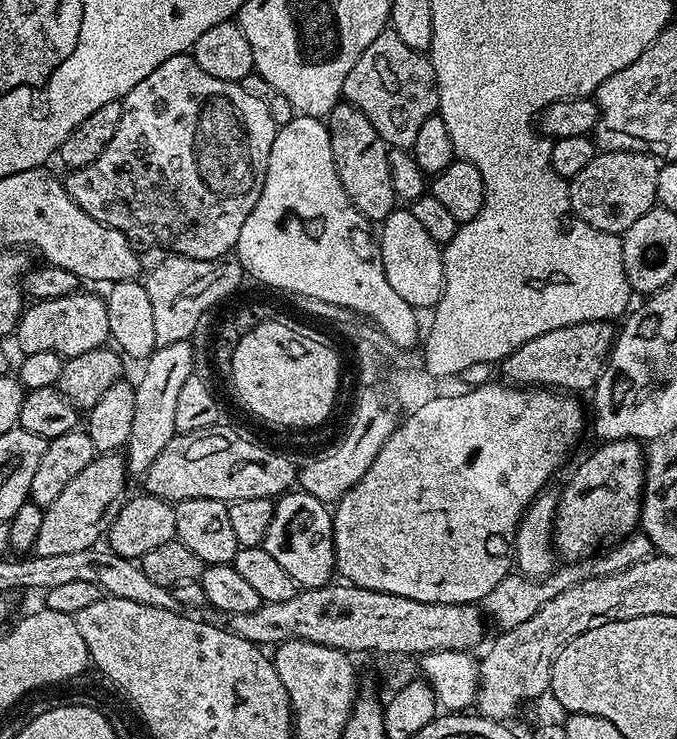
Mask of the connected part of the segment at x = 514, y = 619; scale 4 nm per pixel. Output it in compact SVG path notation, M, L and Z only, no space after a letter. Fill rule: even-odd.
M643 534L625 535L617 544L620 545L610 549L605 556L597 555L587 562L572 562L564 566L568 568L557 567L550 576L537 578L523 574L509 574L506 578L502 578L502 582L498 582L498 586L494 586L494 590L490 590L490 594L486 594L486 598L482 602L487 619L491 623L493 620L498 626L497 629L500 630L519 626L521 622L527 622L529 618L534 618L534 614L538 614L538 610L542 610L542 606L546 606L546 602L550 602L550 598L554 598L554 594L562 594L562 590L574 586L579 580L584 580L591 575L605 576L611 572L629 568L634 562L648 559L653 551L652 543Z

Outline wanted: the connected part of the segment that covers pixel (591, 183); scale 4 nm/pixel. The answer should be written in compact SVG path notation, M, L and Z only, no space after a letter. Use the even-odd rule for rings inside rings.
M597 151L596 157L568 181L568 197L574 215L594 226L594 230L623 234L646 214L646 210L657 207L659 169L656 157L647 156L645 152Z

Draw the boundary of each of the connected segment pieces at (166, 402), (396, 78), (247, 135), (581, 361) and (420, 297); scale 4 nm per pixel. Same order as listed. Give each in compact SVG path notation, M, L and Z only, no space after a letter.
M187 340L159 345L143 365L145 368L140 381L135 381L134 422L130 422L130 438L126 445L129 477L143 478L158 454L162 453L172 436L177 434L174 413L177 408L178 393L181 392L186 378L194 375L192 346Z
M390 30L380 32L378 38L366 46L362 58L354 62L354 70L346 74L342 96L347 103L362 110L385 144L394 148L411 149L422 122L437 115L440 106L431 59L418 50L410 50L410 46Z
M188 54L166 58L166 62L158 66L158 70L146 74L146 78L142 78L142 82L138 82L138 86L134 86L134 90L130 90L130 94L124 96L120 105L122 106L122 119L118 121L118 130L114 130L114 138L106 142L106 150L102 150L102 154L98 154L94 162L81 168L73 168L67 173L68 177L63 177L62 183L68 191L68 197L78 206L82 206L82 210L86 210L86 214L90 214L94 222L118 230L133 246L140 247L141 244L144 248L165 248L163 250L165 253L195 260L225 259L235 249L238 234L242 234L242 226L246 218L250 218L250 210L254 210L262 194L262 186L266 182L270 146L274 146L278 127L274 118L270 118L270 110L258 98L246 94L246 90L242 90L242 86L237 81L214 78L206 74L206 70L202 70L202 66L198 66L198 62Z
M611 320L578 322L574 326L558 326L558 330L546 330L546 334L530 338L530 342L502 361L503 379L513 386L563 390L568 394L587 393L596 387L608 355L612 353L617 331L617 325Z
M398 206L379 225L378 243L382 254L382 266L386 270L386 282L394 286L402 302L410 302L417 310L435 309L444 295L444 257L442 248L414 218L407 207Z

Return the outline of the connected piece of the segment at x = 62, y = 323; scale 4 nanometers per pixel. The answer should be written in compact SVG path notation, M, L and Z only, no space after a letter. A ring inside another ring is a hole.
M77 290L69 296L37 300L29 303L20 313L16 324L14 341L21 348L24 356L53 352L62 358L86 354L98 350L109 343L110 318L106 314L103 295L95 296L92 292Z

